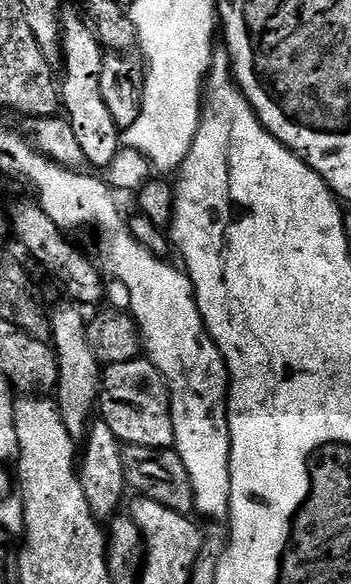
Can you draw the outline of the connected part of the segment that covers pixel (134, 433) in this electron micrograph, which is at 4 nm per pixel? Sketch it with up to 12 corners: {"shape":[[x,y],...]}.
{"shape":[[148,358],[110,364],[99,416],[122,445],[174,447],[169,387]]}

